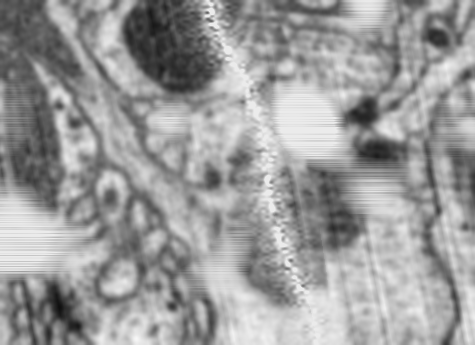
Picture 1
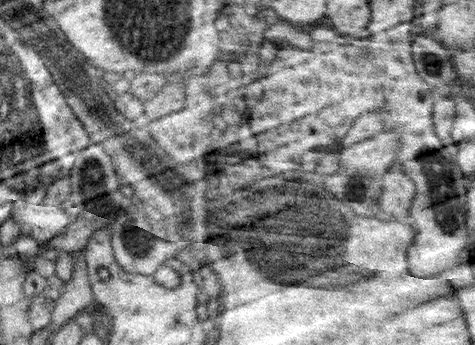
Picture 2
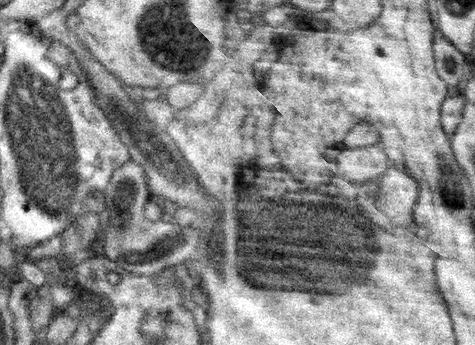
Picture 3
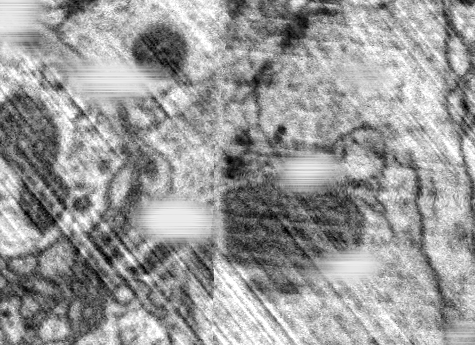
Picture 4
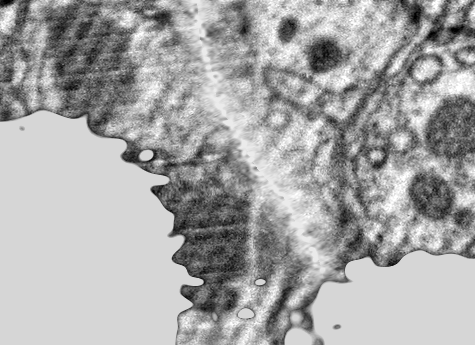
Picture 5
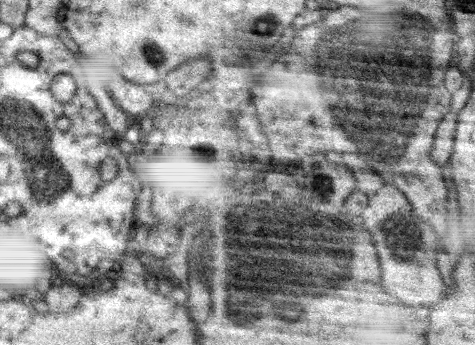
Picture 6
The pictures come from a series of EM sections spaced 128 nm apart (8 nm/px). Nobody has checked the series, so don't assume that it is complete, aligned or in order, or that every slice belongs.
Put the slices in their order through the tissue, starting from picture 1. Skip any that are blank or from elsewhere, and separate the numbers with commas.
1, 2, 3, 4, 5, 6

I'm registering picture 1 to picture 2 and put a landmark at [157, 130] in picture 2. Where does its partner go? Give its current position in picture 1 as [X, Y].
[183, 160]

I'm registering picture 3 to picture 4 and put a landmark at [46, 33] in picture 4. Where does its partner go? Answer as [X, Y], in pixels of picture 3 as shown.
[57, 24]

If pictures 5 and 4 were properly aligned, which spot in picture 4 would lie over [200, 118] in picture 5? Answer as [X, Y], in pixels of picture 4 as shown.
[273, 111]

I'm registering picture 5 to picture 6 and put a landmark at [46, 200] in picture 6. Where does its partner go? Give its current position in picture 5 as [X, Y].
[431, 209]

